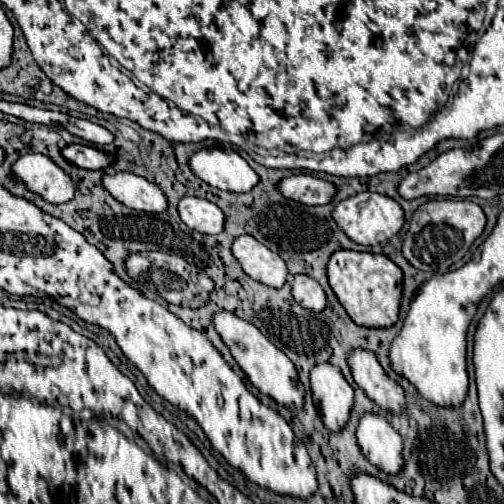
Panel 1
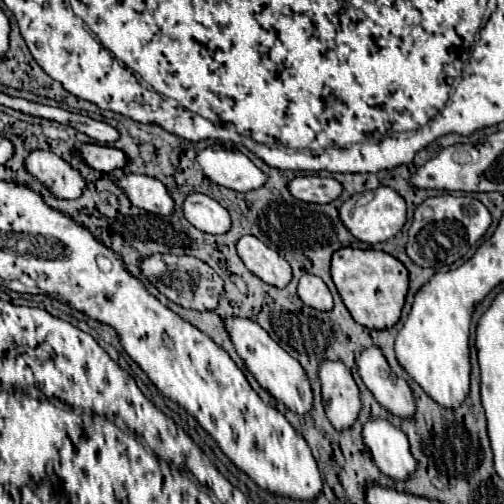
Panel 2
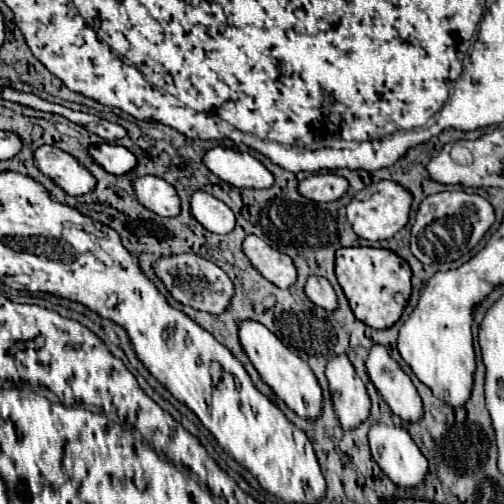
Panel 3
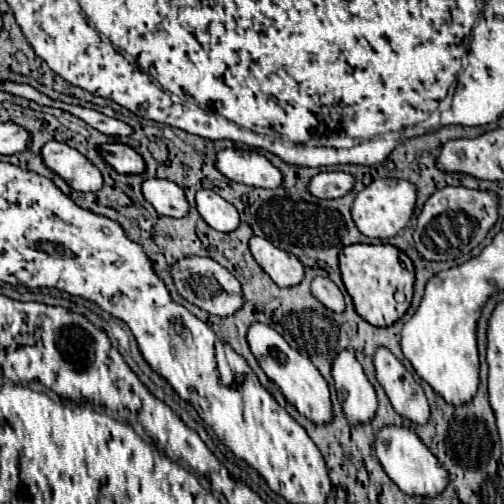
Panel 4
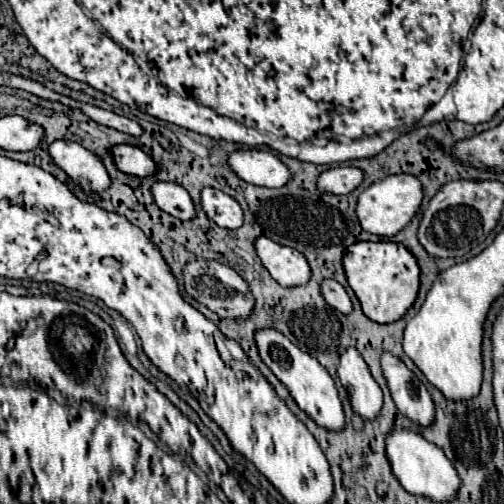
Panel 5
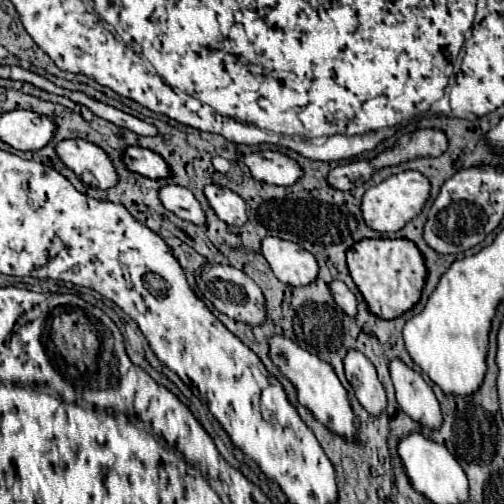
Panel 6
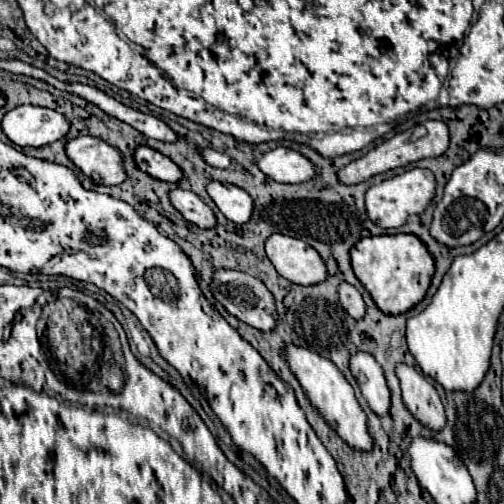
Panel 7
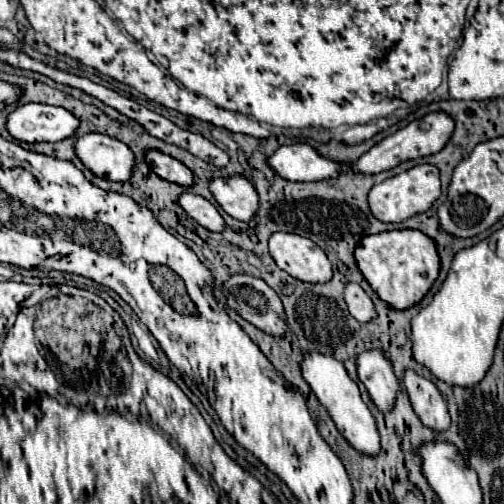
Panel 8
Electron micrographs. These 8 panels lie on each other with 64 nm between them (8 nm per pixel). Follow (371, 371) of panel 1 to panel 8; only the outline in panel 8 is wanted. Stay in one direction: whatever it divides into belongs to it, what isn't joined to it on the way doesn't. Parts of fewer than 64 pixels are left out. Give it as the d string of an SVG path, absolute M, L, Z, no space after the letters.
M406 370L402 384L408 392L416 416L422 420L424 426L432 428L434 432L442 432L450 426L446 402L442 400L442 394L430 380L418 376L414 370Z

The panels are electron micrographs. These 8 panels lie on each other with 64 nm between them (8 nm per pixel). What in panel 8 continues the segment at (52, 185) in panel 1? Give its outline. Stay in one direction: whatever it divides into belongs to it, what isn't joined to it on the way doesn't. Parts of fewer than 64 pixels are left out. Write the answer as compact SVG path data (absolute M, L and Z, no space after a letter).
M106 134L80 136L74 144L74 152L80 162L100 178L126 182L132 176L134 154L116 138L110 138Z

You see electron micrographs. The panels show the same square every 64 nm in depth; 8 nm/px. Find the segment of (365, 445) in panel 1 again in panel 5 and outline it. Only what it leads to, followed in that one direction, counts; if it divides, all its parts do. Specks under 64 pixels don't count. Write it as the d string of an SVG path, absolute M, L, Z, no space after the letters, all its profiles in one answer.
M392 430L384 440L384 454L392 468L392 474L400 482L400 486L416 496L426 496L436 502L452 500L460 488L460 478L452 466L452 462L444 456L444 452L424 440L418 432L412 430Z

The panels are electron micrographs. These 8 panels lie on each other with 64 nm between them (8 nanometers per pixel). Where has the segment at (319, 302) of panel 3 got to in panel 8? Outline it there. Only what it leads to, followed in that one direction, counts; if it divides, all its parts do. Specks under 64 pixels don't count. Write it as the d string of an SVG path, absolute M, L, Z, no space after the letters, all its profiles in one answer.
M346 284L346 288L344 288L344 300L348 304L350 314L358 322L368 322L368 320L372 320L376 316L372 300L366 296L366 292L358 284Z

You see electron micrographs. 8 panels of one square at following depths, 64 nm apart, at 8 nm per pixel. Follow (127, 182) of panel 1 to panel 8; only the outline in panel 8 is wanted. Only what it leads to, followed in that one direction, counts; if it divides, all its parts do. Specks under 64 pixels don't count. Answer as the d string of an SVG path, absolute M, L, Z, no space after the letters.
M182 192L180 194L180 206L200 226L204 226L204 228L208 228L212 232L220 232L224 228L224 220L218 214L218 210L208 200L204 200L202 196L196 196L196 194L190 194L190 192Z

